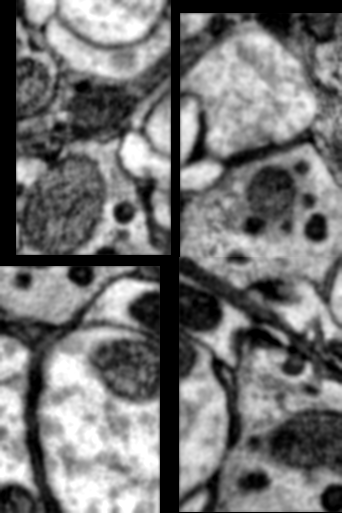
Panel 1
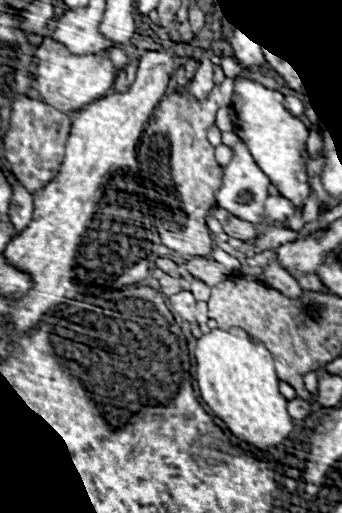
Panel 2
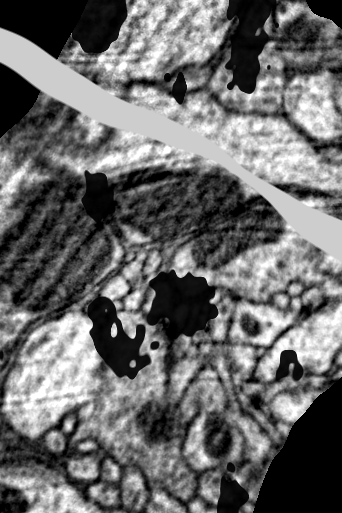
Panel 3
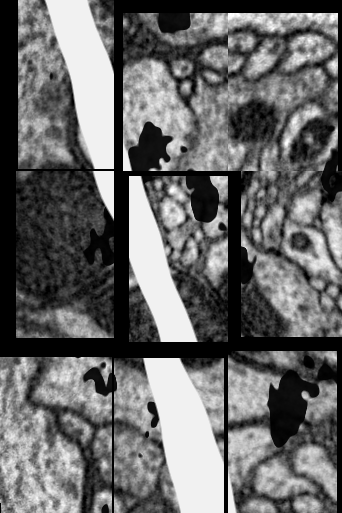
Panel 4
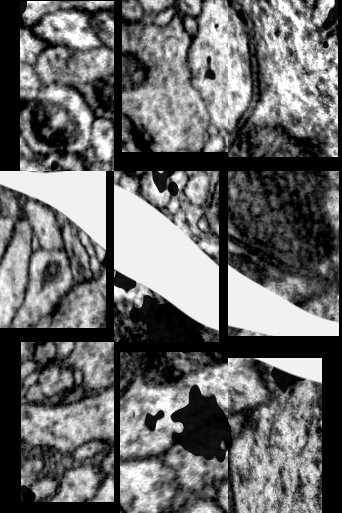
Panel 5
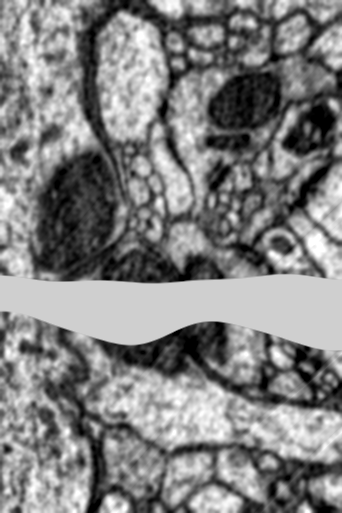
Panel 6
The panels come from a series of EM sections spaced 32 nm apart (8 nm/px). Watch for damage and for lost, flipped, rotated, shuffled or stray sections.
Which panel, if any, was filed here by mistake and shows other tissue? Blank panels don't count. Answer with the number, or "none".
1

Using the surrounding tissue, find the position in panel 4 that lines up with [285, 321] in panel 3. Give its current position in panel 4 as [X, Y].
[330, 268]

